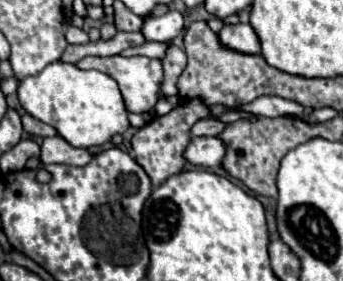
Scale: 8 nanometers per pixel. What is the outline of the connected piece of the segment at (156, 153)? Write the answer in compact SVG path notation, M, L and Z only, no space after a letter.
M185 99L185 101L181 101L181 105L177 105L167 115L153 117L147 125L137 129L137 133L131 139L131 147L135 151L135 161L151 177L153 187L159 187L165 179L169 179L171 175L177 175L185 169L185 165L187 165L185 147L193 139L193 135L189 135L189 131L191 131L193 123L197 123L197 119L207 119L207 117L213 117L213 115L211 115L211 109L207 107L205 101Z

